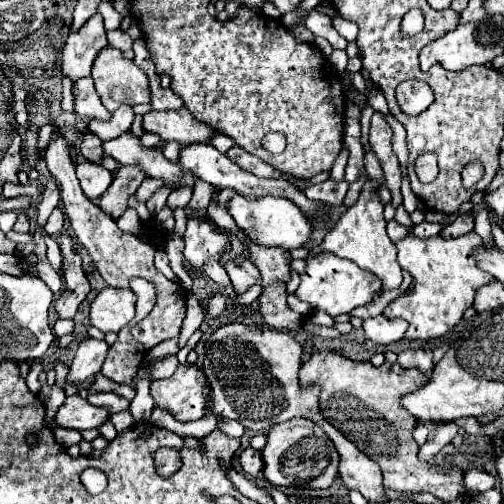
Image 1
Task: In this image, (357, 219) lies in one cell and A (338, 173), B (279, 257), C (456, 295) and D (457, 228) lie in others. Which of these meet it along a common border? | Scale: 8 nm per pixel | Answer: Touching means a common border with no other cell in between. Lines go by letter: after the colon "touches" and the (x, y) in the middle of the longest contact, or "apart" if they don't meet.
A: apart
B: apart
C: touches (397, 256)
D: apart

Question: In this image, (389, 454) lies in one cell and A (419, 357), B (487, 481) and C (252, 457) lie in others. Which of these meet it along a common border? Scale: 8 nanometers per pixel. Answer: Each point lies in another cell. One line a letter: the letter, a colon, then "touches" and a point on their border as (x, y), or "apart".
A: touches (411, 368)
B: touches (462, 485)
C: apart

